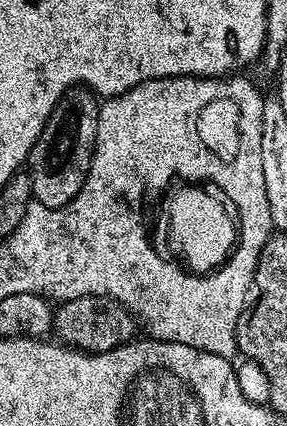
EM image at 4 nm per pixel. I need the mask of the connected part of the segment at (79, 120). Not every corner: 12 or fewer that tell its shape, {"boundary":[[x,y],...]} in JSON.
{"boundary":[[97,95],[62,96],[26,163],[35,201],[78,196],[98,136]]}

